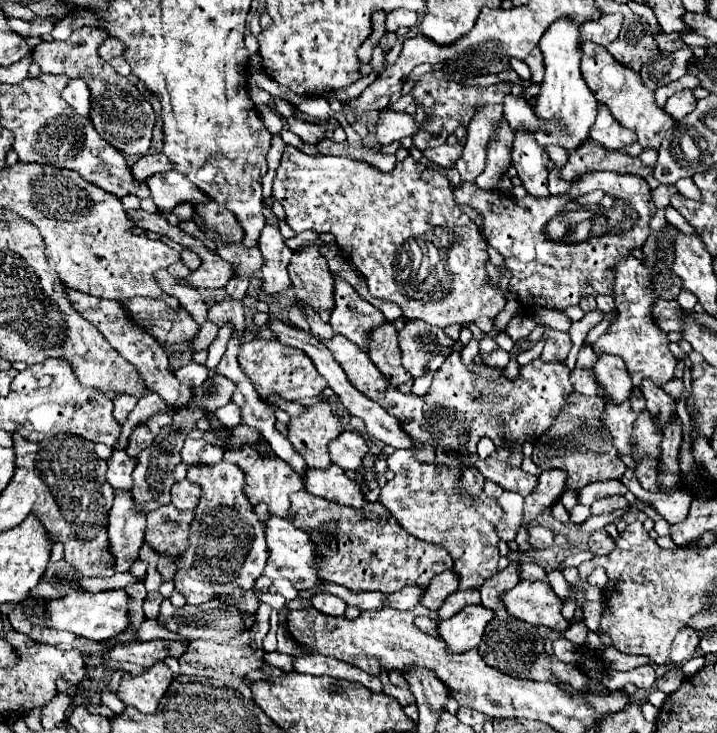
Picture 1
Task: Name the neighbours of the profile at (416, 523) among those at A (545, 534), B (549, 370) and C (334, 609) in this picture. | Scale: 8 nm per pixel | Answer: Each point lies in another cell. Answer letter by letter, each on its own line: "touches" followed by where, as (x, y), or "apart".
A: apart
B: touches (433, 462)
C: apart

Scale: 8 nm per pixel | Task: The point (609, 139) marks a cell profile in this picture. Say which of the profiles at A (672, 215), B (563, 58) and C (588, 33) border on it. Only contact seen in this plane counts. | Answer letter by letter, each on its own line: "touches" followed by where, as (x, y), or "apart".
A: apart
B: touches (593, 123)
C: apart

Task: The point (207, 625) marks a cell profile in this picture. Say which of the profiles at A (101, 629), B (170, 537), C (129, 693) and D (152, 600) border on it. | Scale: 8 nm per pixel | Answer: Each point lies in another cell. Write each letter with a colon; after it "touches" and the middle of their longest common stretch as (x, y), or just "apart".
A: apart
B: apart
C: apart
D: touches (159, 607)

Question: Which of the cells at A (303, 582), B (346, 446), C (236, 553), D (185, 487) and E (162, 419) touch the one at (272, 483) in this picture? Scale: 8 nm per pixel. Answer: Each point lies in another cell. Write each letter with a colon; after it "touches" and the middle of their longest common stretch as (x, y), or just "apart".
A: touches (279, 516)
B: apart
C: touches (244, 479)
D: apart
E: apart

